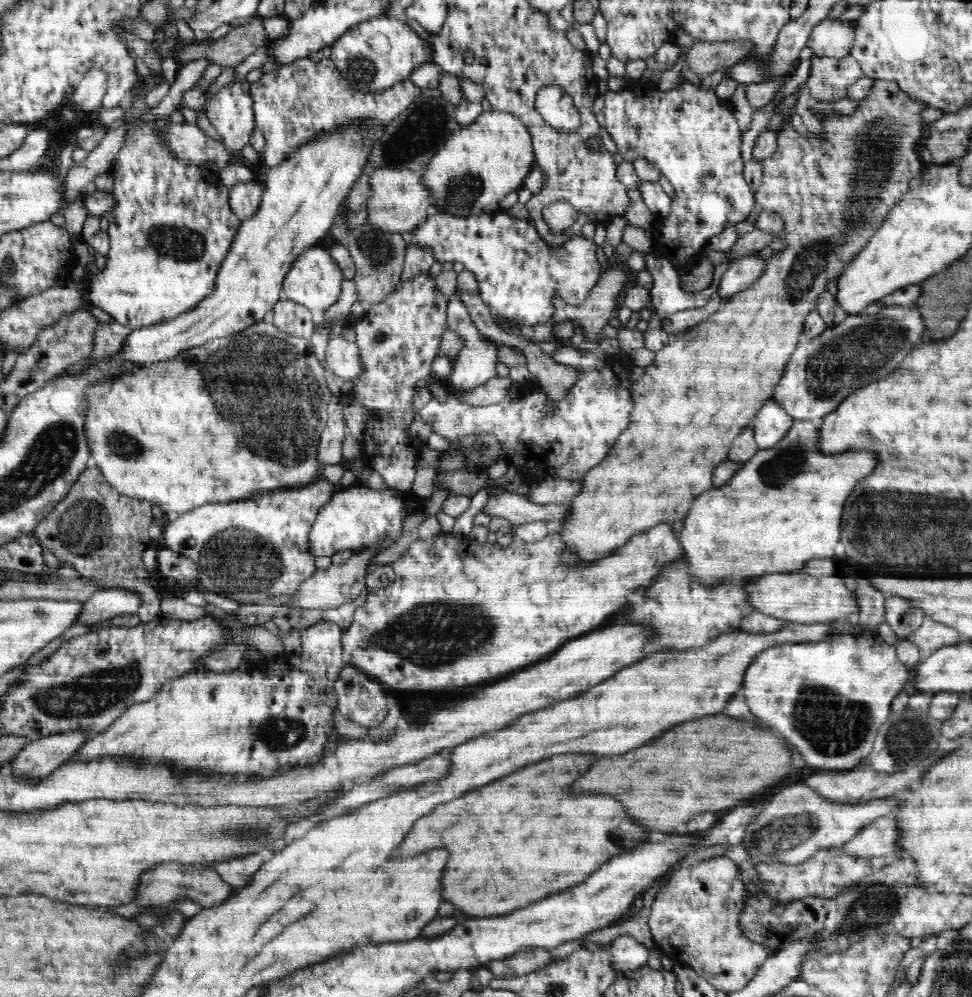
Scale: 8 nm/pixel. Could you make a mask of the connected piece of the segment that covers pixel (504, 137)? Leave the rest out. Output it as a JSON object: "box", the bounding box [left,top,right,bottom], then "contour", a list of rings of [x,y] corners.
{"box":[425,109,536,216],"contour":[[[494,109],[482,112],[472,124],[452,134],[426,166],[425,180],[436,197],[436,208],[432,212],[450,212],[452,216],[456,216],[457,213],[478,216],[483,213],[483,208],[486,206],[497,206],[508,192],[517,192],[522,188],[526,177],[536,166],[535,162],[535,149],[530,130],[520,118],[516,117],[516,114]]]}

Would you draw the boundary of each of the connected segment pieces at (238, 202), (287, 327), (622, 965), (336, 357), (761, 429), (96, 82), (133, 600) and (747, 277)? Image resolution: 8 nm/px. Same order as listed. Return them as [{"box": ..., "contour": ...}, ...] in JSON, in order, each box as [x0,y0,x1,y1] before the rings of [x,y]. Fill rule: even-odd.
[{"box":[229,180,263,221],"contour":[[[254,180],[229,187],[229,205],[241,221],[249,219],[260,206],[263,185]]]},{"box":[269,297,314,340],"contour":[[[281,297],[269,317],[273,324],[286,334],[309,340],[314,334],[312,313],[293,300]]]},{"box":[608,935,648,970],"contour":[[[620,935],[608,944],[608,955],[614,970],[642,968],[648,962],[648,948],[631,935]]]},{"box":[325,334,364,381],"contour":[[[336,334],[326,346],[325,359],[328,369],[344,380],[358,381],[364,372],[362,363],[358,361],[358,345]]]},{"box":[752,399,793,448],"contour":[[[772,399],[767,400],[752,422],[754,438],[759,448],[772,448],[790,430],[793,421],[788,414],[780,410],[776,402],[773,402]]]},{"box":[73,69,108,112],"contour":[[[92,69],[84,75],[76,92],[73,92],[73,103],[81,111],[99,112],[102,108],[102,97],[108,88],[108,72],[104,69]]]},{"box":[78,589,141,626],"contour":[[[122,589],[101,590],[90,596],[83,604],[78,621],[84,626],[108,621],[115,616],[136,615],[141,606],[137,593]]]},{"box":[718,251,764,304],"contour":[[[758,251],[742,255],[730,262],[718,286],[721,304],[726,304],[730,296],[750,288],[757,277],[761,276],[763,265],[764,258]]]}]

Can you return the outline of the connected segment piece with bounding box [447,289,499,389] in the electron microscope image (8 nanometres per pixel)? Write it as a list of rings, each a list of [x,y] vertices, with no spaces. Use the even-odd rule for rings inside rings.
[[[450,289],[447,294],[449,297],[447,300],[447,328],[456,332],[457,336],[461,338],[461,342],[463,342],[460,352],[453,358],[452,372],[449,373],[450,384],[454,388],[478,388],[478,386],[486,384],[486,382],[497,376],[496,364],[499,361],[497,346],[494,342],[484,338],[476,326],[474,326],[466,305],[462,303],[462,299],[458,295],[458,289]]]

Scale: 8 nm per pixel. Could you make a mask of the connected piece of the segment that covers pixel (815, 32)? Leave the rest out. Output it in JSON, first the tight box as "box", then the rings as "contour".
{"box":[807,14,853,58],"contour":[[[828,14],[812,29],[807,46],[818,57],[842,58],[850,55],[853,32],[848,24],[852,21],[840,21]]]}

